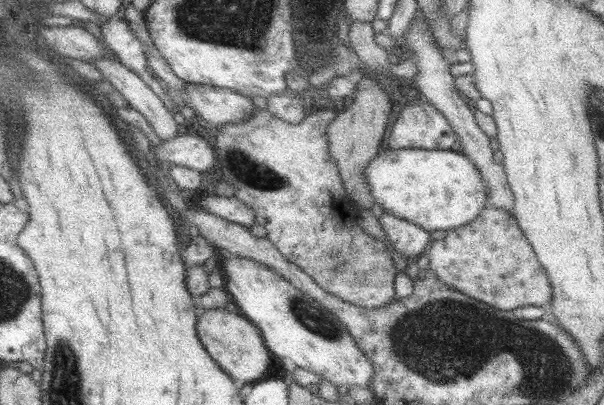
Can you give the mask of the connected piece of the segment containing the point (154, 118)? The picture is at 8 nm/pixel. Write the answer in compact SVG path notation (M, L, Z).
M93 59L91 62L104 79L126 99L128 105L138 110L163 140L173 139L179 135L179 124L173 117L175 109L165 107L159 97L143 78L116 59Z

